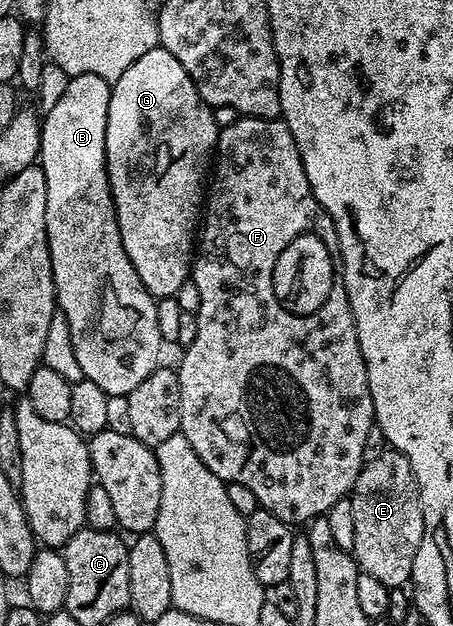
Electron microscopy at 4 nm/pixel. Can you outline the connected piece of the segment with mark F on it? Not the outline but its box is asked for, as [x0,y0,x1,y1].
[176,116,374,524]

